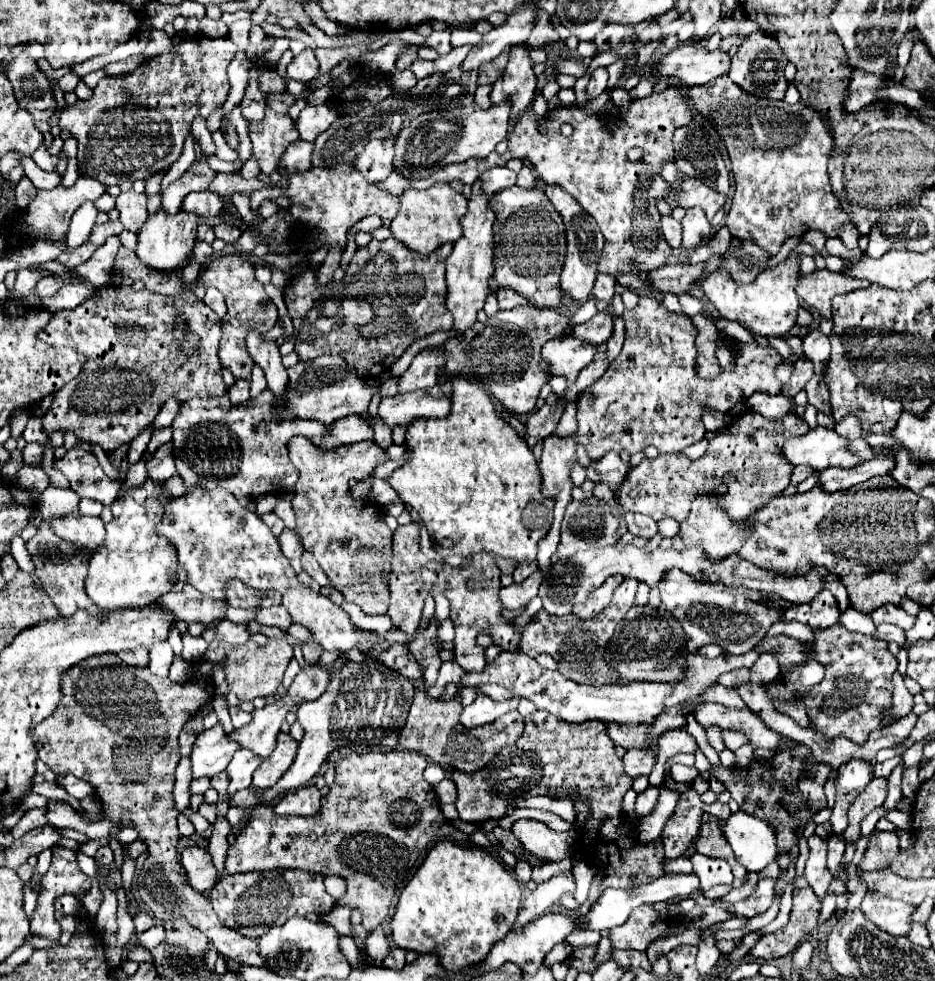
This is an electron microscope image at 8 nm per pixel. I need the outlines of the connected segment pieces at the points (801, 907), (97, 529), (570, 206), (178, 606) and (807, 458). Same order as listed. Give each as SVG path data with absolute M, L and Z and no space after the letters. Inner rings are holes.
M810 887L794 891L794 907L790 921L776 933L764 935L750 953L758 959L776 959L794 951L794 947L806 939L806 935L818 925L816 917L820 911L820 899Z
M70 513L64 517L56 517L52 521L52 531L68 541L80 557L92 557L94 551L104 543L104 523L100 517L88 517L82 513Z
M546 185L544 189L546 197L552 201L552 205L556 207L556 211L560 213L560 217L564 219L564 225L566 225L566 239L568 239L568 249L566 249L566 259L572 259L572 261L566 261L564 263L564 269L562 269L562 275L560 275L560 287L562 291L566 291L570 297L582 301L590 295L592 291L592 285L594 285L594 279L598 275L596 271L596 263L600 259L600 251L602 251L602 245L604 245L604 237L600 235L600 229L596 225L596 221L576 203L576 199L572 199L572 195L568 195L560 185Z
M190 583L184 585L184 591L166 593L156 603L168 611L174 611L176 619L182 619L186 623L198 621L210 625L218 619L226 619L226 601L200 595L200 591L196 591Z
M814 427L802 437L792 437L784 443L784 459L792 465L810 465L816 471L828 467L850 469L860 463L856 455L846 449L848 441L842 439L836 431L826 427Z

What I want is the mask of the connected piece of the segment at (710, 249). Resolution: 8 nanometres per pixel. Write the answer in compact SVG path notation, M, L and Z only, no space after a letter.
M722 227L722 229L710 239L710 243L704 245L704 247L698 247L698 249L696 249L696 255L694 255L694 257L690 255L690 259L708 259L710 255L722 255L722 253L726 253L726 249L728 249L728 245L730 245L730 239L732 239L730 231L728 231L726 227Z

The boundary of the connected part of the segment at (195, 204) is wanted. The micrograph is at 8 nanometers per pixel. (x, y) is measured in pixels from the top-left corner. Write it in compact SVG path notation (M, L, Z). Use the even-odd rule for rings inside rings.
M212 191L190 193L190 195L186 195L186 199L182 203L182 211L194 213L198 217L216 217L216 215L220 215L222 207L224 207L222 197Z

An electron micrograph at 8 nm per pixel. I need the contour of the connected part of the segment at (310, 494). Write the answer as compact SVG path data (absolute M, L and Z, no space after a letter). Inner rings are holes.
M296 437L288 443L288 449L294 467L300 471L300 479L296 483L296 499L292 501L292 507L296 511L296 531L304 537L304 549L320 561L322 571L328 575L328 579L345 601L360 605L360 609L368 615L386 615L388 599L382 597L384 591L388 591L392 531L384 523L384 513L380 505L376 507L372 501L354 501L348 489L350 479L367 478L372 469L380 461L384 461L382 447L378 447L374 441L360 441L352 445L342 445L336 451L322 451L306 437ZM364 551L370 551L368 563L362 561Z

